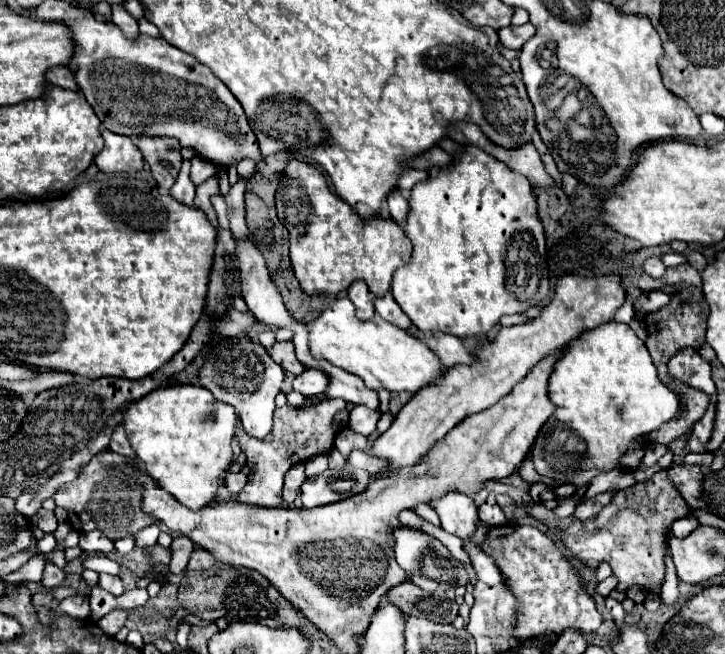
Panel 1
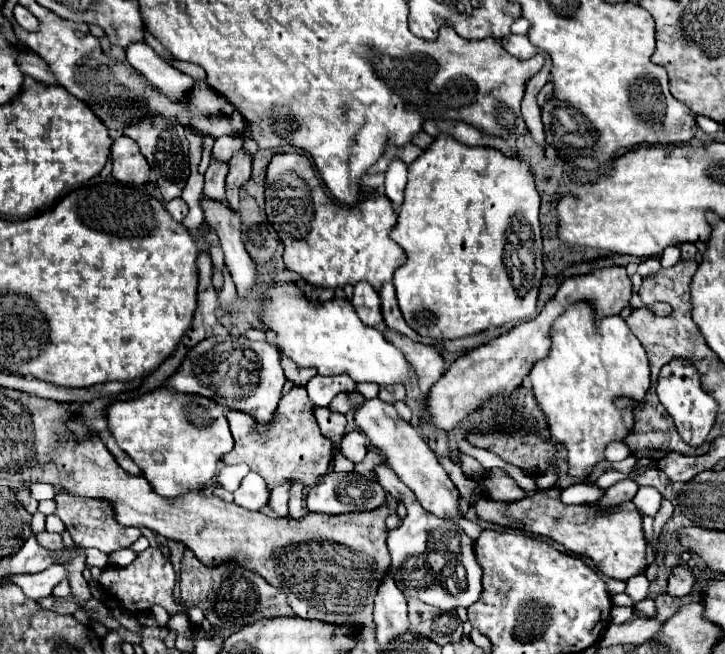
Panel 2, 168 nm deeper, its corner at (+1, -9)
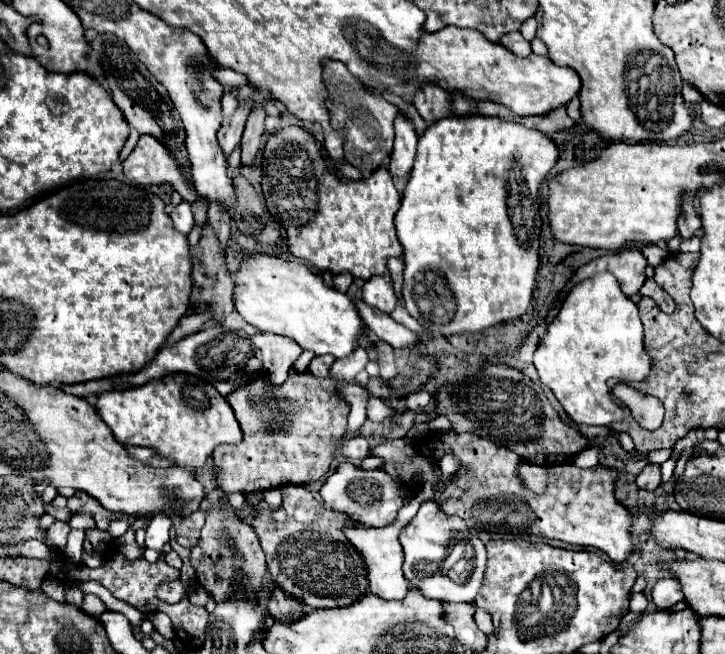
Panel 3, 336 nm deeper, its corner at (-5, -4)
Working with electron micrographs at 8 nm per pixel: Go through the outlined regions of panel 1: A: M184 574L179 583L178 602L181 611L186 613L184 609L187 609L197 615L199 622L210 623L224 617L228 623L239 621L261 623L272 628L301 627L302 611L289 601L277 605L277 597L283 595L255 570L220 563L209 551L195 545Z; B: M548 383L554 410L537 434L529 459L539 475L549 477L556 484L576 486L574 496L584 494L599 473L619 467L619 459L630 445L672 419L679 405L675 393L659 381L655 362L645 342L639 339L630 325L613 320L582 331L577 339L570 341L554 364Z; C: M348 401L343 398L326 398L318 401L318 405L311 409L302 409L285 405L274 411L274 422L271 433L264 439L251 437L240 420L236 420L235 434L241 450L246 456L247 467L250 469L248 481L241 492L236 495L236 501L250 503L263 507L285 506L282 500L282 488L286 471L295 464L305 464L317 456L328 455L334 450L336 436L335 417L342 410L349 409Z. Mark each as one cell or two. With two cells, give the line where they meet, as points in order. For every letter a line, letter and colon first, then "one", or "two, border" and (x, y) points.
A: one
B: one
C: one

